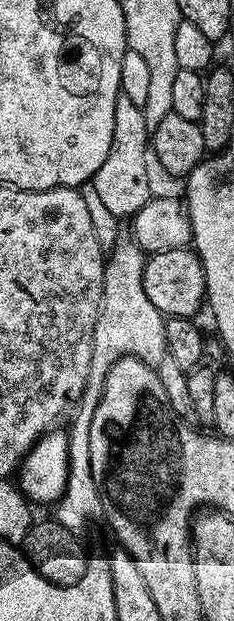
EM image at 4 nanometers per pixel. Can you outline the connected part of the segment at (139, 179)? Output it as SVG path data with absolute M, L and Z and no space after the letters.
M121 94L114 106L114 138L110 142L110 154L106 154L106 162L98 166L90 181L90 188L100 199L97 200L99 207L110 210L110 214L114 215L124 212L128 218L142 210L154 195L152 184L148 181L148 160L150 164L150 129L144 121L144 109Z

